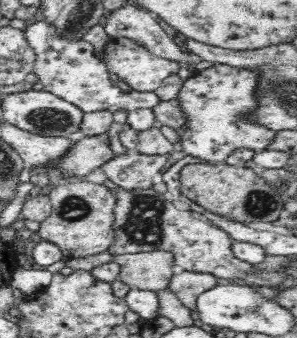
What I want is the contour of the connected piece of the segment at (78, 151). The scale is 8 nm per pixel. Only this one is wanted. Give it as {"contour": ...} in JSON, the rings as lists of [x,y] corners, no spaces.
{"contour":[[[107,134],[96,136],[75,137],[75,142],[67,153],[61,157],[47,161],[44,168],[57,169],[63,180],[73,182],[78,178],[89,176],[96,168],[102,167],[111,159],[111,148]]]}

